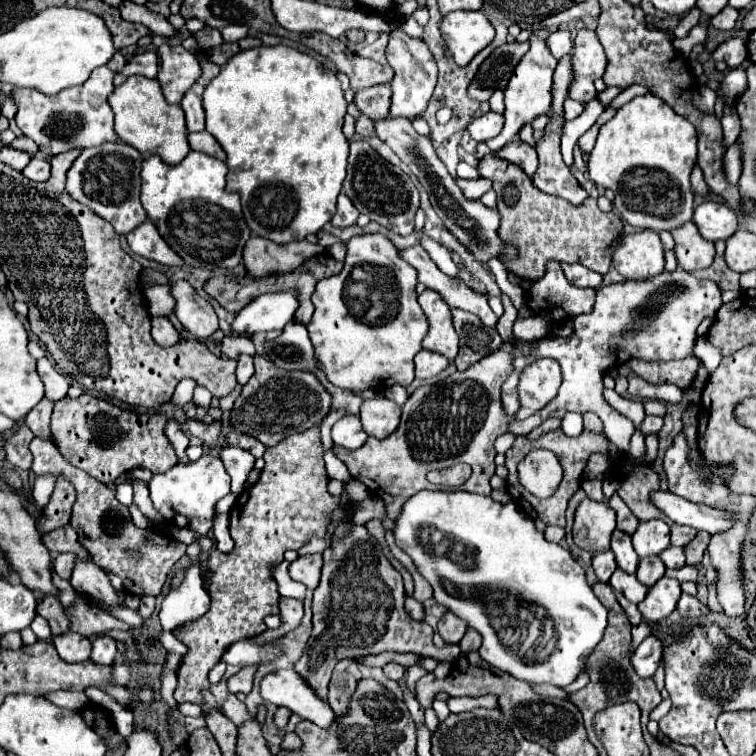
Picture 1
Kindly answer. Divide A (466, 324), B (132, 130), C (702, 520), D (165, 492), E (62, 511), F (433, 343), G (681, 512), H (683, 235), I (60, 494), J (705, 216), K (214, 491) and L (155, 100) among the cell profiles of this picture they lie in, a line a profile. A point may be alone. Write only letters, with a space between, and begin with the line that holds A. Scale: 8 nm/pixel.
A
B L
C G
D K
E I
F
H
J

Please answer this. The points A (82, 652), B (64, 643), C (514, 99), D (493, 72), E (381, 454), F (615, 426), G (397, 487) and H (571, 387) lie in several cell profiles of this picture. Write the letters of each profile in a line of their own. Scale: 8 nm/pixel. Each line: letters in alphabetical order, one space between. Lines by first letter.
A B
C
D
E G
F H

